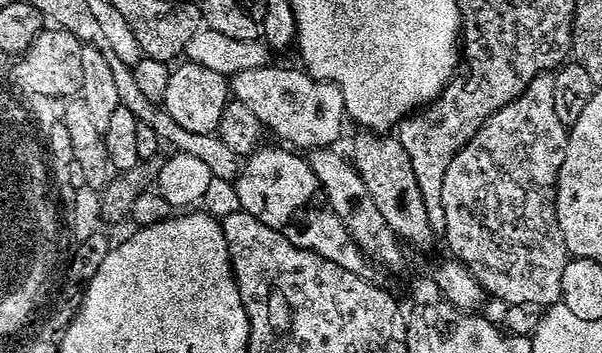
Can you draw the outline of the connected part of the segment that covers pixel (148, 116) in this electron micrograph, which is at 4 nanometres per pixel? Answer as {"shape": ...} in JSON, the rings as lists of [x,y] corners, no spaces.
{"shape":[[[115,59],[109,60],[111,72],[115,78],[115,86],[119,89],[119,98],[121,99],[120,107],[131,110],[131,114],[135,114],[138,124],[146,124],[151,126],[151,130],[155,130],[155,134],[166,145],[174,144],[172,147],[178,152],[186,152],[191,154],[191,158],[203,158],[207,168],[211,170],[211,174],[218,181],[229,180],[236,181],[239,173],[242,171],[242,161],[237,157],[230,147],[225,145],[217,134],[195,134],[191,130],[183,130],[183,126],[179,126],[179,122],[175,122],[175,118],[171,118],[171,114],[161,109],[156,104],[152,104],[147,100],[146,95],[139,90],[136,81],[136,74],[130,65],[119,62]]]}

